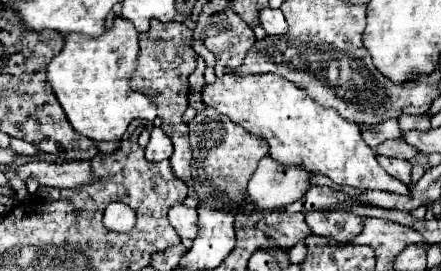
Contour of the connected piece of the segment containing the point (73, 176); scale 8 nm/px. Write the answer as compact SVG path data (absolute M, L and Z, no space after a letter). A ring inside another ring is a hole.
M74 160L64 164L30 162L30 164L18 166L16 176L22 182L28 182L34 178L40 186L56 186L56 188L76 188L92 180L90 162L86 160Z

